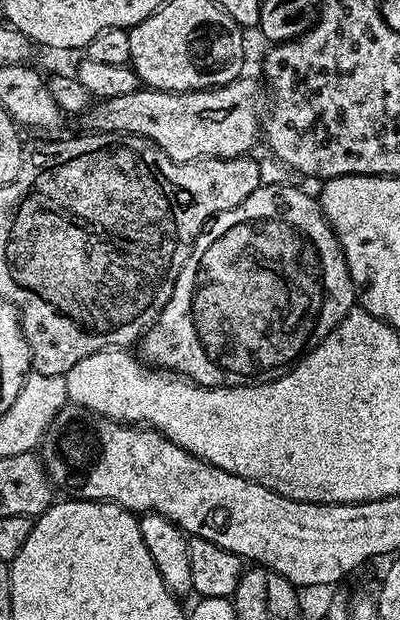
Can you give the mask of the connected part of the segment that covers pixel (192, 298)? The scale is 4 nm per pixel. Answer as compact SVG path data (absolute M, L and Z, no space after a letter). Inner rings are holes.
M265 183L260 189L247 195L247 199L239 203L239 207L223 211L202 229L187 263L183 263L179 271L179 279L175 279L171 299L163 307L156 323L146 331L139 342L139 350L141 349L139 357L146 366L156 367L161 371L172 371L182 377L188 377L197 385L255 385L258 381L273 381L293 368L309 350L314 349L353 308L355 308L355 286L349 274L347 259L343 255L335 231L325 221L318 198L314 194L312 197L311 194L296 189L293 185Z

